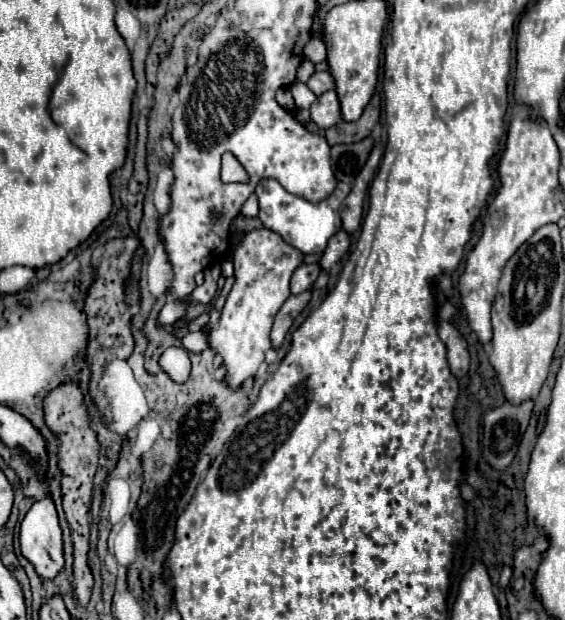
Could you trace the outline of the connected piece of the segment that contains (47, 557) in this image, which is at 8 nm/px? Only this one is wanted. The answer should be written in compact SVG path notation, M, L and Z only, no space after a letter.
M48 493L44 499L36 501L34 507L26 513L22 525L20 525L20 551L22 555L34 565L36 573L42 579L54 579L60 571L64 571L64 547L62 547L62 529L58 521L58 511L52 501L52 495Z

